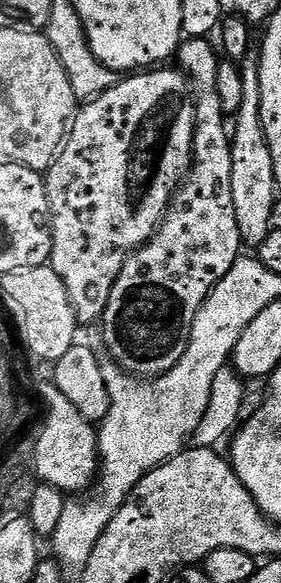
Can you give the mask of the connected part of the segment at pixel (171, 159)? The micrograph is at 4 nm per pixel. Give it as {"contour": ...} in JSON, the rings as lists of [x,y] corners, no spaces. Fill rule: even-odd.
{"contour":[[[157,67],[152,71],[134,72],[132,75],[118,80],[117,84],[110,87],[103,95],[99,95],[93,101],[82,104],[73,119],[69,136],[61,153],[53,160],[53,166],[44,174],[53,227],[53,242],[51,243],[49,264],[52,265],[55,275],[59,275],[59,279],[63,279],[63,283],[67,287],[67,295],[71,295],[71,303],[75,307],[75,315],[82,326],[89,325],[92,321],[100,322],[104,318],[105,308],[111,299],[111,291],[115,287],[115,279],[119,279],[119,271],[123,267],[123,263],[129,258],[129,254],[133,250],[140,249],[142,245],[146,245],[156,235],[157,229],[163,223],[163,219],[169,214],[169,206],[173,203],[174,193],[181,188],[185,178],[189,175],[195,121],[191,116],[190,106],[188,109],[185,106],[184,99],[177,94],[177,80],[182,80],[183,77],[180,68],[165,68],[169,67]]]}

